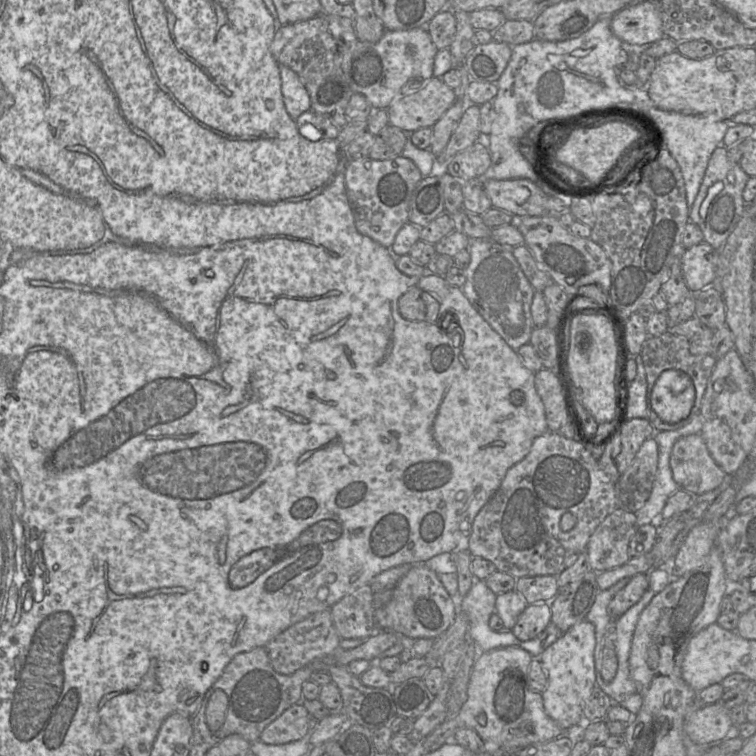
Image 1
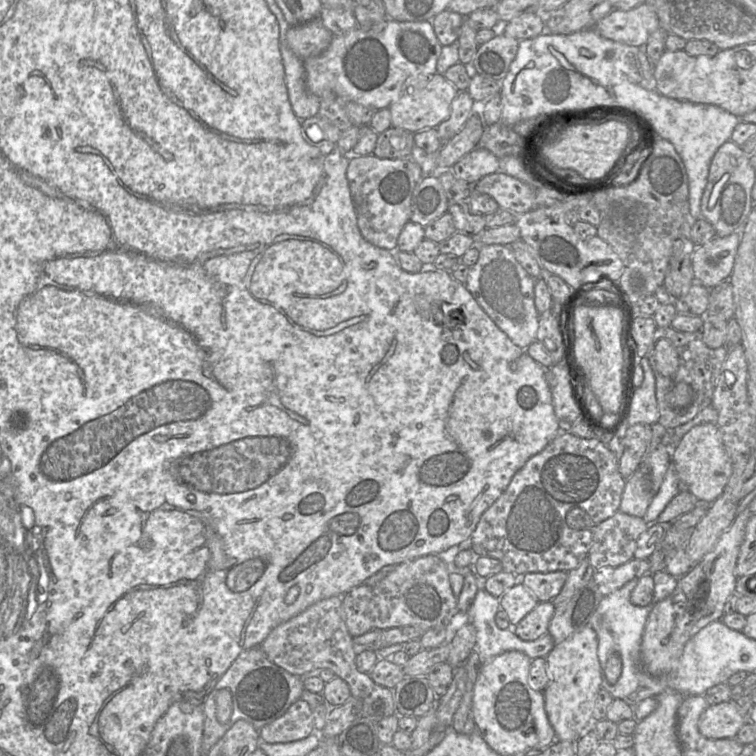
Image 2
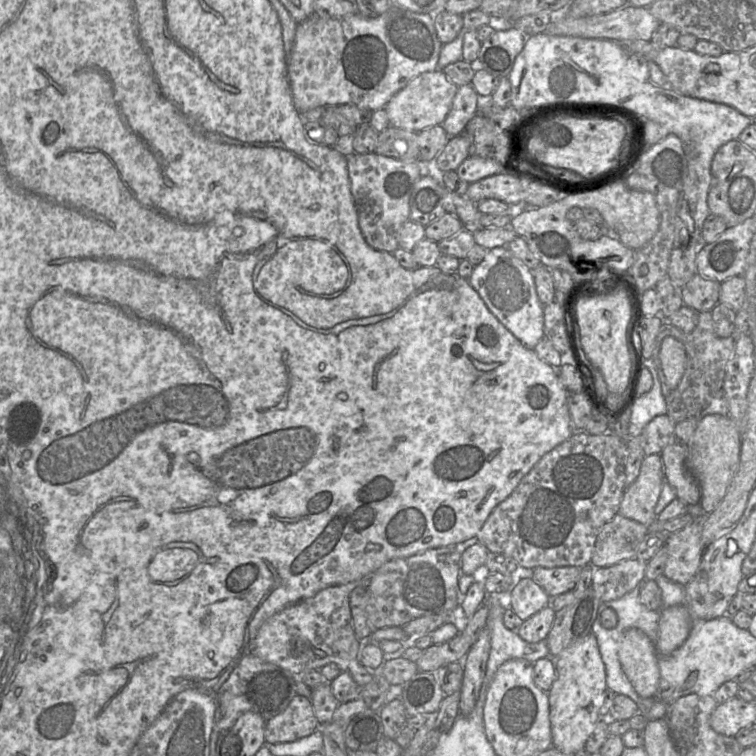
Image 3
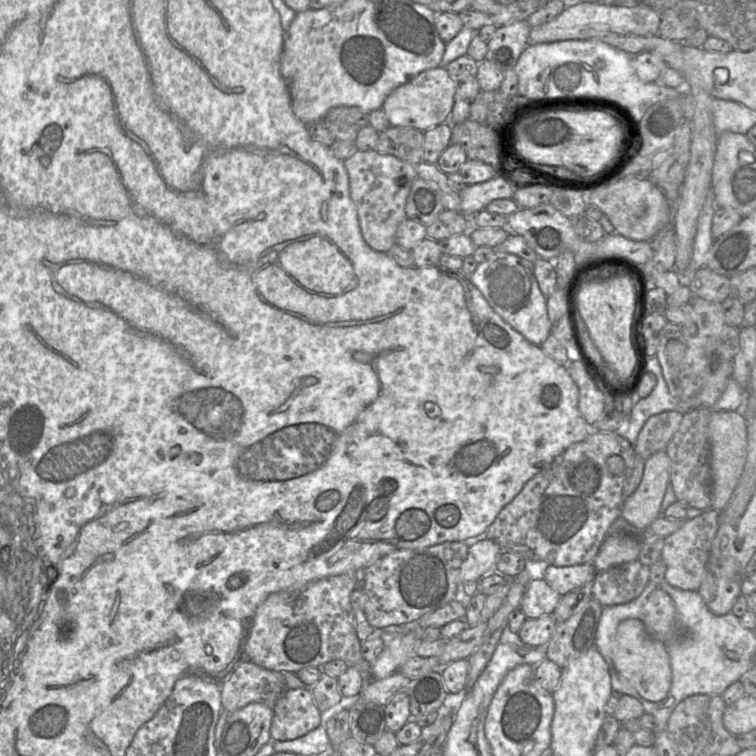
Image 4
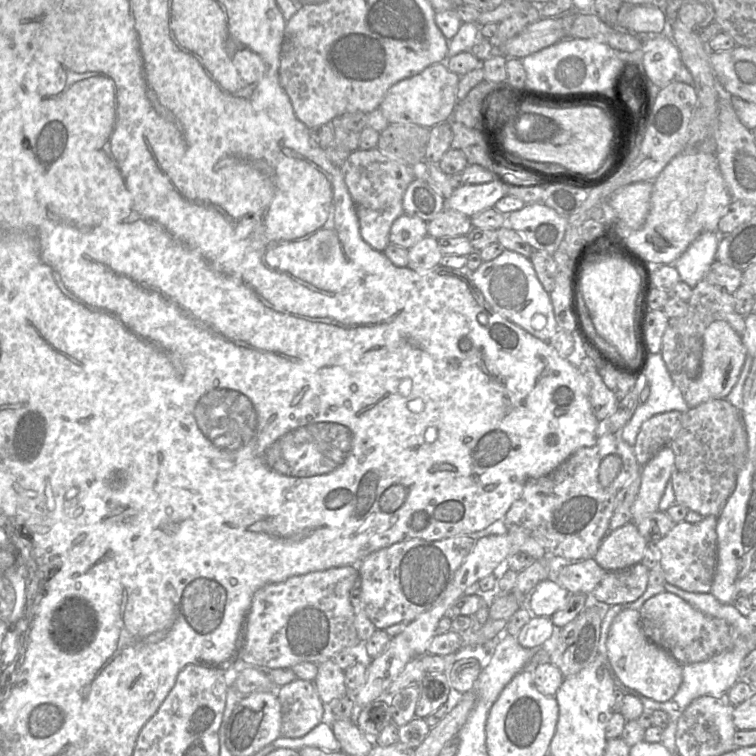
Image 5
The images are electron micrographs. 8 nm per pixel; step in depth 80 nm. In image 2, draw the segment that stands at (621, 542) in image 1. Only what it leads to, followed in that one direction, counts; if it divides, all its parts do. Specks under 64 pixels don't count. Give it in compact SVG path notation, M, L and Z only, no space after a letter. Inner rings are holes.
M621 511L596 526L587 559L596 569L616 567L635 558L639 536L647 530L643 518Z

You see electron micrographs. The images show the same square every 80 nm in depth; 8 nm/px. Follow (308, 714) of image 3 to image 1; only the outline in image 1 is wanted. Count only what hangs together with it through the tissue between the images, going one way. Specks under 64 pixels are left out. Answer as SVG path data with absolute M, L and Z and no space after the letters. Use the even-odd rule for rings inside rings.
M299 702L271 722L262 731L260 739L266 744L279 745L301 740L310 732L309 712Z

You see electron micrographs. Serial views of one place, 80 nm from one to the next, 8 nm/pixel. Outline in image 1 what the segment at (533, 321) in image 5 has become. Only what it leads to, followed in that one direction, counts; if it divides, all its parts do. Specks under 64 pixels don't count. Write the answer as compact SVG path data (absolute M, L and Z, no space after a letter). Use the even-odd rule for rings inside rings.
M470 239L467 249L471 260L465 269L466 281L461 289L476 311L517 350L529 342L535 328L530 310L535 290L514 258L512 248L492 239Z

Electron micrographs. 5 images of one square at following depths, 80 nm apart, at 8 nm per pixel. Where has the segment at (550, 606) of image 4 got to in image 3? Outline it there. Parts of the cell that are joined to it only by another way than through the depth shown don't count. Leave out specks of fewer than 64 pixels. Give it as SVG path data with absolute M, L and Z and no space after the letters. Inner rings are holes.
M531 578L520 580L509 590L509 607L523 621L548 606L551 599Z

